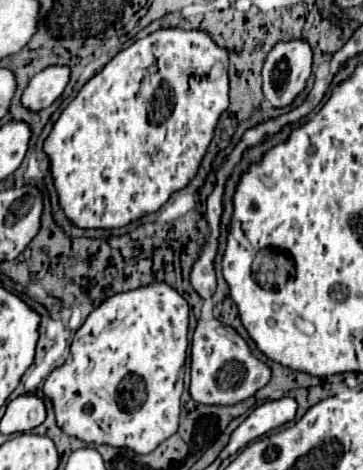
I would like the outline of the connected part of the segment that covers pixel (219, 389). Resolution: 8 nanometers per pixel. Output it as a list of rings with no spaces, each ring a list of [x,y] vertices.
[[[200,321],[192,335],[192,355],[190,355],[190,395],[202,405],[234,405],[252,397],[262,389],[270,377],[272,369],[252,355],[248,343],[236,333],[236,329],[222,325],[220,321]]]

